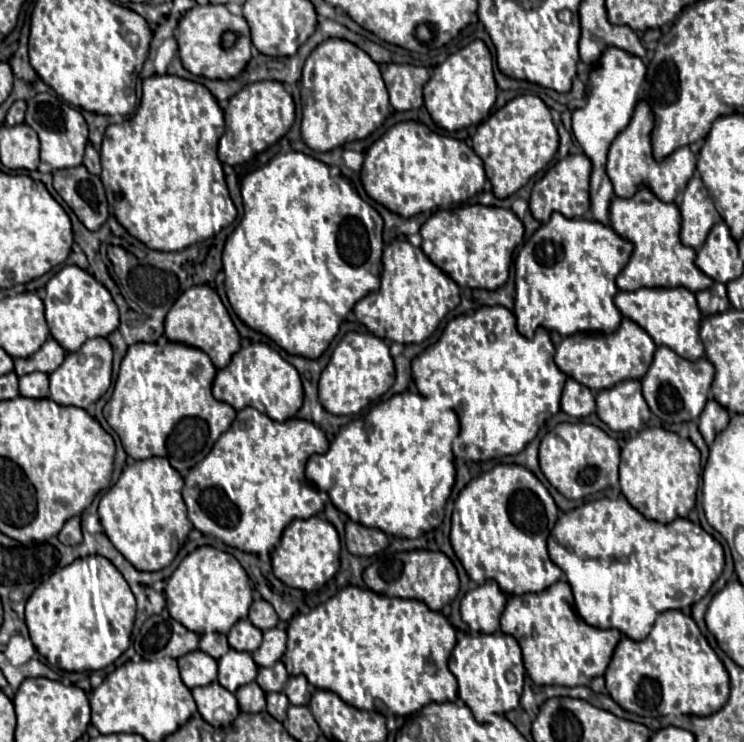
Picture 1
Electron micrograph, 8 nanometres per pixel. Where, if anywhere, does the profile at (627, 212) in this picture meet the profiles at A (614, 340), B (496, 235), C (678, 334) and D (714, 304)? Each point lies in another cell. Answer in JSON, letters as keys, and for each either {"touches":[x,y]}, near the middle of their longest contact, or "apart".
{"A":"apart","B":"apart","C":{"touches":[659,286]},"D":{"touches":[704,288]}}

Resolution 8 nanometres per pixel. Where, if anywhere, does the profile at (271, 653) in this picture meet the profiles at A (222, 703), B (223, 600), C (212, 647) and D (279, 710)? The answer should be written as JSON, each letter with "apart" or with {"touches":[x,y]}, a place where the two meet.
{"A":"apart","B":"apart","C":"apart","D":"apart"}

